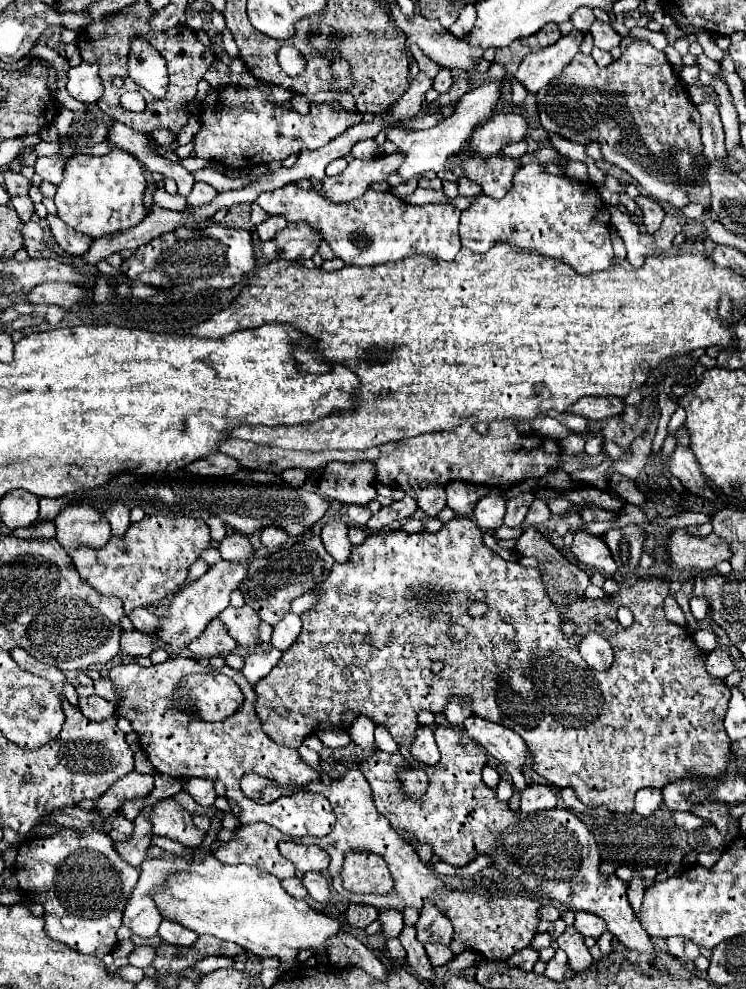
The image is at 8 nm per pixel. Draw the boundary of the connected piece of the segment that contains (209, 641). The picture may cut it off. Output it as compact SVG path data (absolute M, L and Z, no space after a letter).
M219 618L211 620L209 626L203 630L203 634L199 638L195 638L187 648L193 656L225 656L229 652L233 652L237 646L237 642L229 636L227 628L223 626L223 622Z

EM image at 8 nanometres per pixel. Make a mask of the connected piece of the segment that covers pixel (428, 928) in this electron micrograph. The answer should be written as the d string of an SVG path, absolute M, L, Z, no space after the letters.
M425 902L415 928L417 928L417 940L421 944L436 942L449 945L453 940L454 929L451 920L447 920L447 916L443 916L443 912L433 902Z

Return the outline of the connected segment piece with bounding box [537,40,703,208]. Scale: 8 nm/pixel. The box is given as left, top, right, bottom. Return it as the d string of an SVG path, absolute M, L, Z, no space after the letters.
M637 40L629 44L621 58L605 68L599 68L593 58L577 54L557 80L551 80L547 88L537 92L537 106L547 132L557 132L579 144L599 140L603 158L629 172L643 186L645 194L677 208L689 204L685 184L673 176L669 150L689 148L691 154L701 154L701 116L665 54L649 42Z

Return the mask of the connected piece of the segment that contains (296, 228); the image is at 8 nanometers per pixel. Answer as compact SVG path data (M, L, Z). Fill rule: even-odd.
M299 222L287 224L273 240L263 242L261 250L267 260L299 260L313 258L313 254L319 252L319 242L323 242L323 236L319 236L311 224Z

